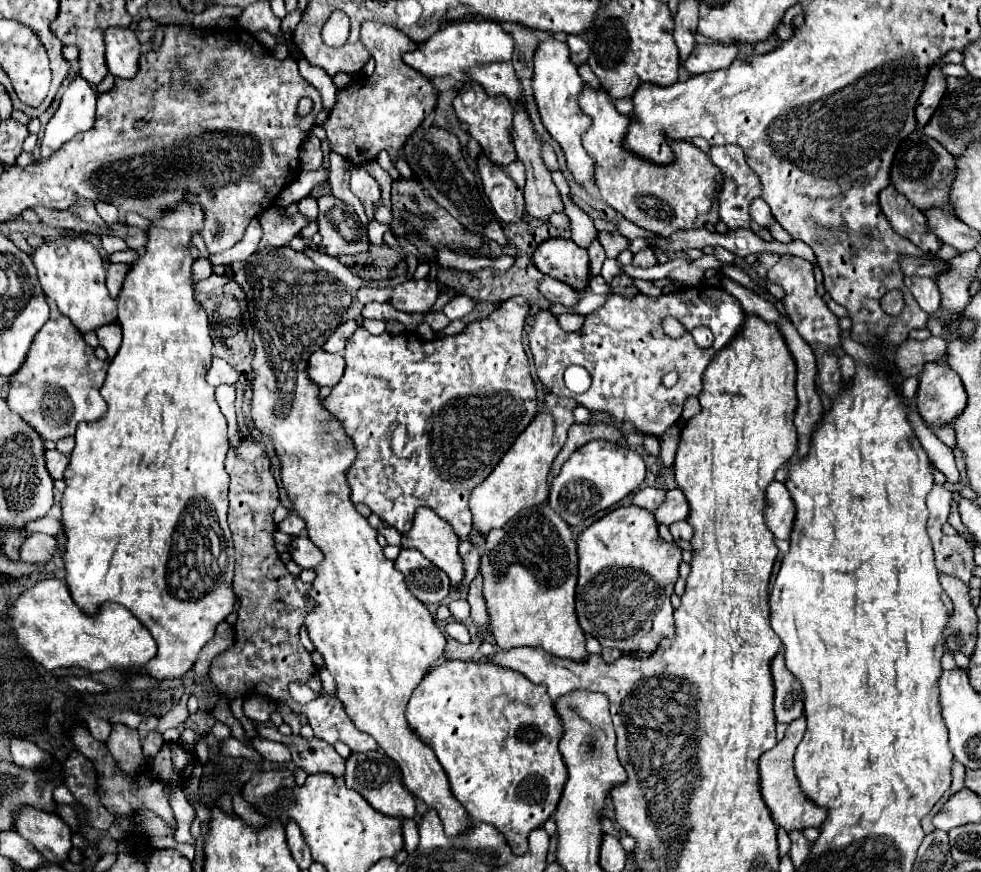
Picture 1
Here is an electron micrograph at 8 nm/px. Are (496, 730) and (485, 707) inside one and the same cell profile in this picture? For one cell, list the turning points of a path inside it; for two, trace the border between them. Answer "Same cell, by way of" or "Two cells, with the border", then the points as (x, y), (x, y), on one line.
Same cell, by way of (489, 718)

